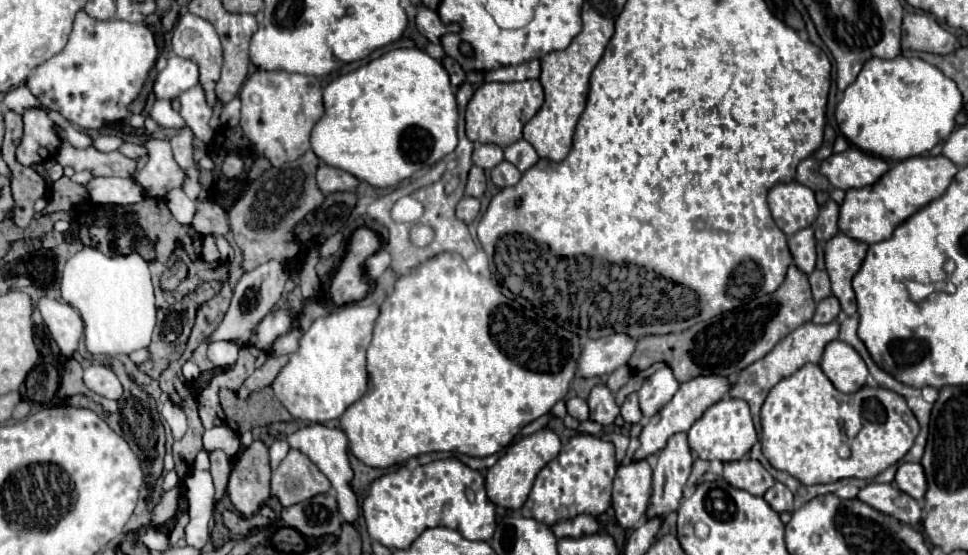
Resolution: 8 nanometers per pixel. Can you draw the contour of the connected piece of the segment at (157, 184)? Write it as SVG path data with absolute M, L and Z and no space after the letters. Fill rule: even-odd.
M147 139L149 164L136 176L149 197L161 199L167 191L183 186L183 171L176 163L170 143L161 139Z

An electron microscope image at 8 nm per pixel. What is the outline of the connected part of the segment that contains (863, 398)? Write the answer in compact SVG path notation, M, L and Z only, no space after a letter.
M807 363L801 369L797 369L793 375L781 379L767 395L763 407L761 407L761 423L763 423L763 433L761 433L761 445L763 445L763 455L765 459L779 471L785 471L789 475L793 475L797 481L801 481L803 485L815 485L815 483L835 483L839 479L873 479L877 477L881 471L885 471L887 467L895 465L899 459L903 459L903 455L911 449L917 433L919 433L919 423L915 419L915 415L911 413L911 409L907 407L905 397L897 395L891 389L883 389L883 387L867 387L863 385L859 389L859 393L841 393L839 389L833 387L833 383L827 379L827 375L821 371L821 367L817 363Z

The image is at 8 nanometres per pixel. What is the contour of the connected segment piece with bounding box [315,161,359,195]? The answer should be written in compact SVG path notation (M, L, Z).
M319 161L315 179L317 179L317 187L325 195L327 193L335 193L335 191L353 191L359 185L359 181L353 175L349 175L349 173L341 171L341 169L329 167L329 165L321 163L321 161Z

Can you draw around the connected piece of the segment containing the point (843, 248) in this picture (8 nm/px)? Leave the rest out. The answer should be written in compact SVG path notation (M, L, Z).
M837 233L825 245L825 269L831 279L831 291L839 299L841 309L847 315L857 313L857 301L851 287L851 279L859 271L867 247L867 243L851 239L843 233Z

